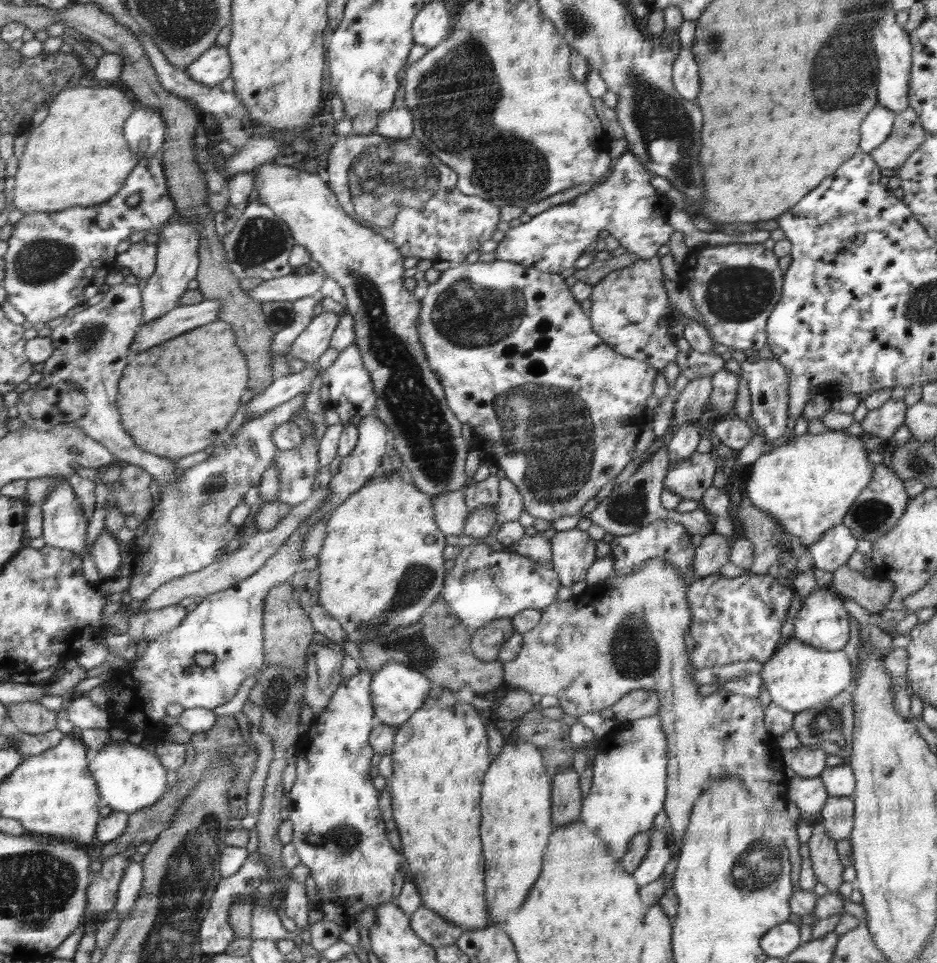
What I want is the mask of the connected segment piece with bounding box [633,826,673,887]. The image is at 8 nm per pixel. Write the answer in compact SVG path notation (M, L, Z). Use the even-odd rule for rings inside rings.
M667 826L658 828L658 830L653 828L647 856L644 857L640 867L636 868L633 873L636 883L642 887L664 876L664 868L673 857L670 844L668 844L667 828Z

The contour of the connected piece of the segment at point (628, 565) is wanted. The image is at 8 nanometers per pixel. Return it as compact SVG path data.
M656 520L632 534L615 537L610 545L614 565L612 573L618 576L626 576L633 570L638 570L649 558L667 560L679 572L688 572L697 549L695 543L691 541L690 532L682 526L682 523L672 520Z

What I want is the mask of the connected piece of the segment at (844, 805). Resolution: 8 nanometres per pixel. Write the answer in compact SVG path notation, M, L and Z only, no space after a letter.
M829 796L820 810L828 836L833 841L850 837L855 822L855 801L849 796Z

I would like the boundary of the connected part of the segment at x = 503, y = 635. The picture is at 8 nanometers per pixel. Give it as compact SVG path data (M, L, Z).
M499 618L477 628L473 633L472 646L476 657L490 662L496 660L502 645L515 633L515 628L511 618Z

